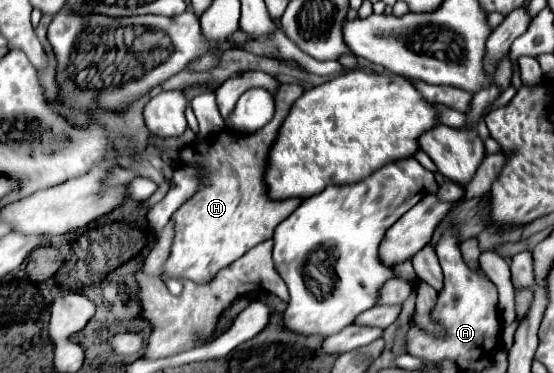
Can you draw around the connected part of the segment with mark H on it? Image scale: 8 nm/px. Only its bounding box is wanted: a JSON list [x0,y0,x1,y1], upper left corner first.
[163,84,305,282]

